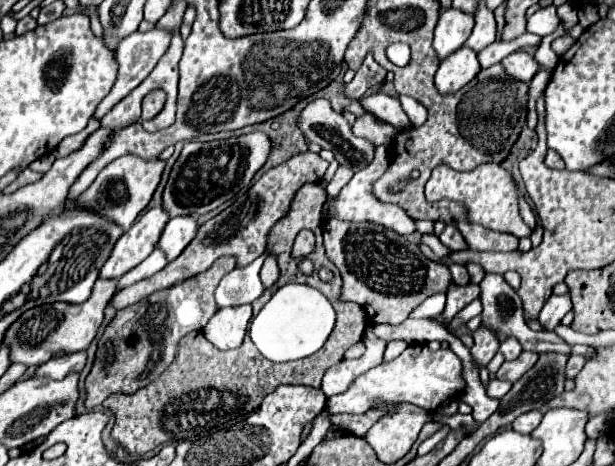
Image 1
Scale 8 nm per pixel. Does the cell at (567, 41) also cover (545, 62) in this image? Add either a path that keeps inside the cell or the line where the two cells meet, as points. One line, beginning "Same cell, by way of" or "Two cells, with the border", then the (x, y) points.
Two cells, with the border (560, 57), (551, 50), (551, 44), (553, 40), (567, 34)

